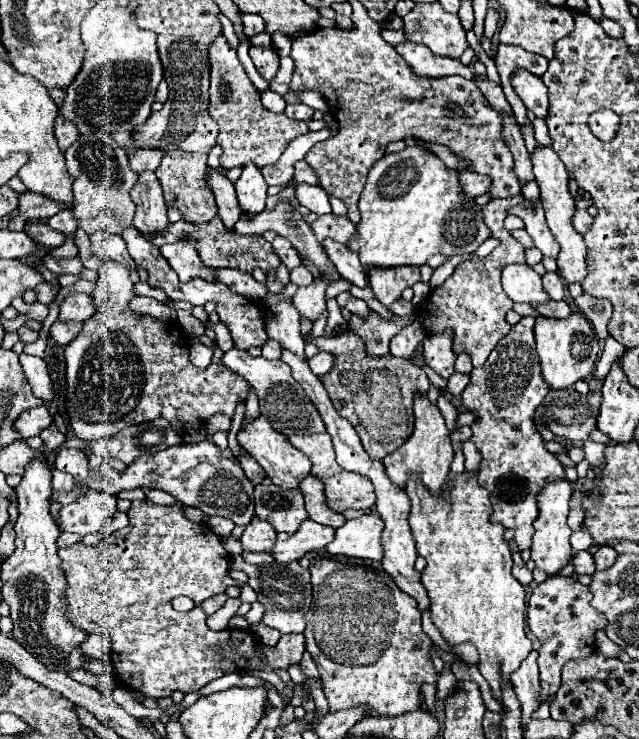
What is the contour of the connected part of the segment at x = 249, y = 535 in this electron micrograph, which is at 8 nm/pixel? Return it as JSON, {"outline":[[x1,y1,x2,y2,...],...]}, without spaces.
{"outline":[[255,517,241,535,241,547,243,551,251,551,251,553,267,553,275,545,275,539,277,539,277,531,267,521]]}

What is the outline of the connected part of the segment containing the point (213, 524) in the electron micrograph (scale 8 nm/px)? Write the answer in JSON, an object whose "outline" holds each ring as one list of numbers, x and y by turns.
{"outline":[[211,517,209,519,209,527,223,539,227,539,235,527,235,523,231,519,223,519,223,517]]}

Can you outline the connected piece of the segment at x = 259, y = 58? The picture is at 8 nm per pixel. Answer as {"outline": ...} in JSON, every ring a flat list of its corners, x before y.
{"outline":[[253,47,249,49,249,55,257,67,257,71,261,73,261,77,265,81,271,81,277,71,279,71,279,55,273,47]]}

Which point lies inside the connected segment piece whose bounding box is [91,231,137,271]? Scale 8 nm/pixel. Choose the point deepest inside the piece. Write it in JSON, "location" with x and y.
{"location":[106,246]}

